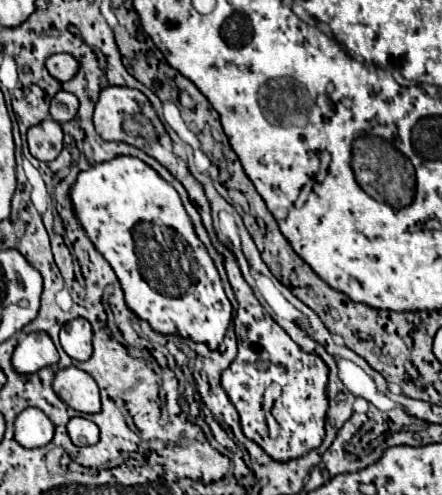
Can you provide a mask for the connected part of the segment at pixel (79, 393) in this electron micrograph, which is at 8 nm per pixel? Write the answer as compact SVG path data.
M74 366L58 370L52 382L58 398L82 414L100 412L100 392L94 378Z

